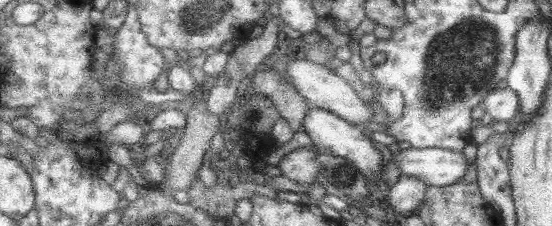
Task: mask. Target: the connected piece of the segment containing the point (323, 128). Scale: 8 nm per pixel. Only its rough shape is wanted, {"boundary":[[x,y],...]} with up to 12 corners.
{"boundary":[[314,108],[304,128],[322,156],[346,158],[382,184],[370,132]]}

